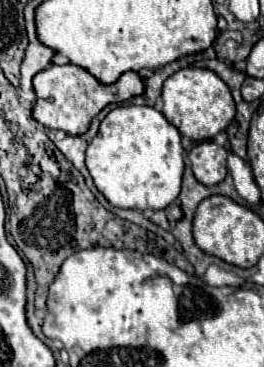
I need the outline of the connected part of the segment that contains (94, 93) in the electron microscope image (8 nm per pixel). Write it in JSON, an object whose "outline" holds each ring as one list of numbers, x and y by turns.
{"outline":[[52,64,34,76,34,90,38,100,32,114,42,126,50,130,64,130,68,134,84,134,92,118,104,106,114,102,120,104,134,96,142,96,146,86,144,86,144,80,138,76,138,72,126,72,118,82,106,86,106,84,100,84,88,70,76,64,64,64,64,66]]}

